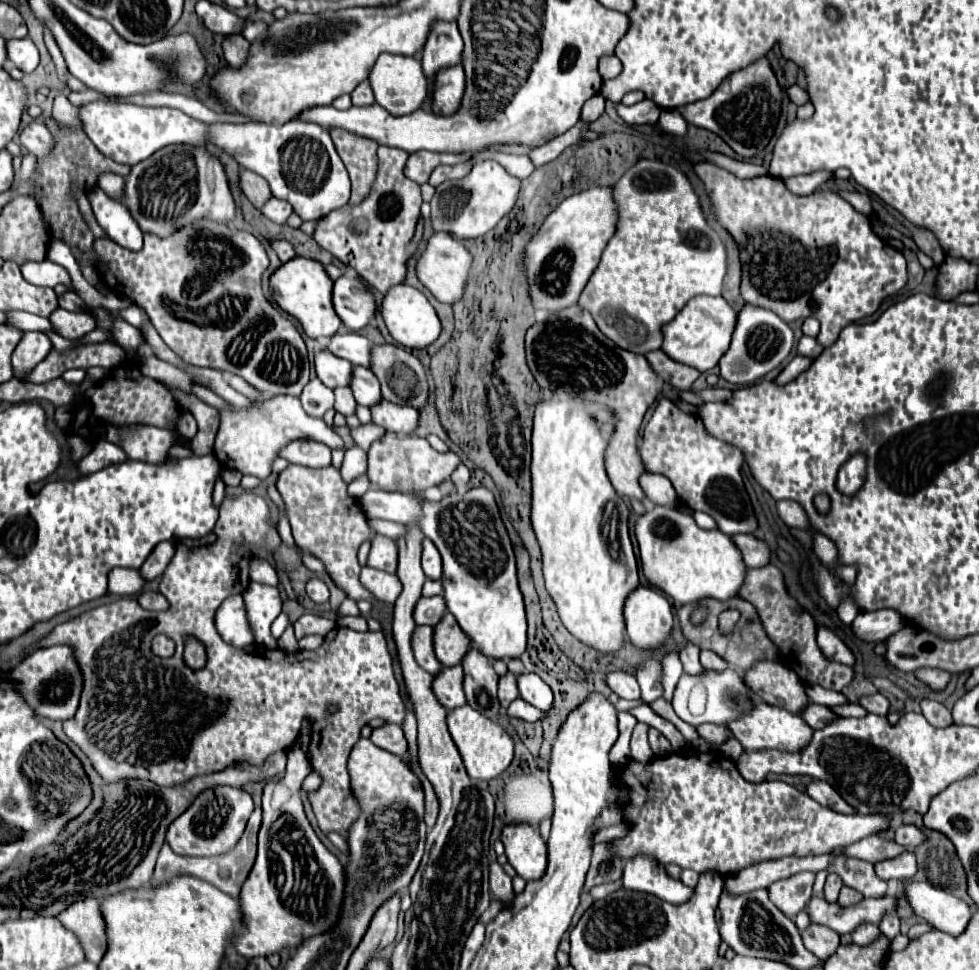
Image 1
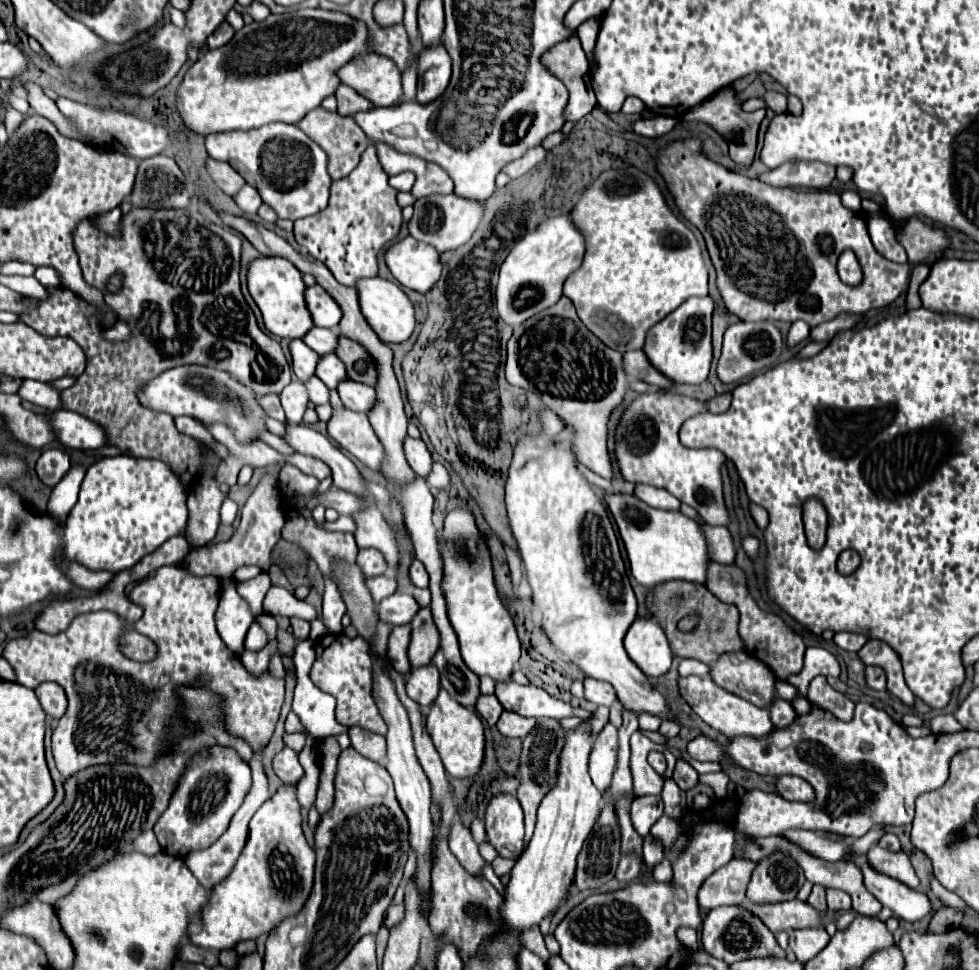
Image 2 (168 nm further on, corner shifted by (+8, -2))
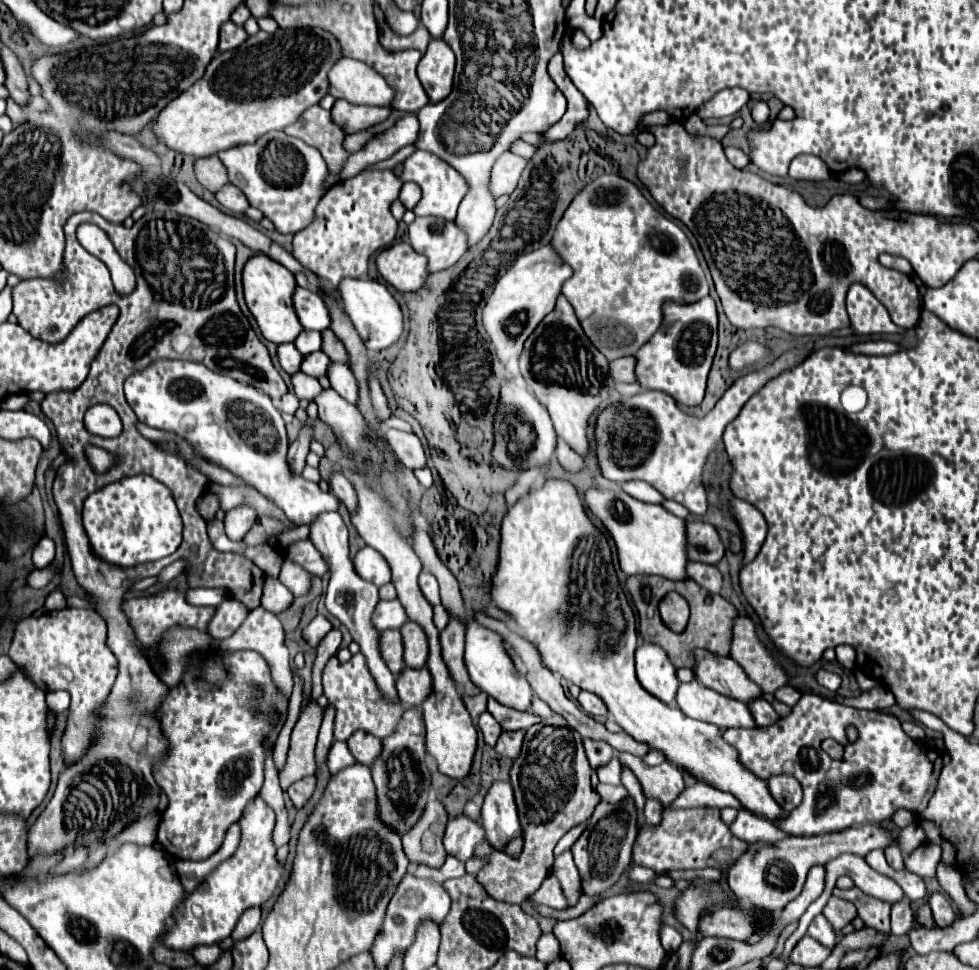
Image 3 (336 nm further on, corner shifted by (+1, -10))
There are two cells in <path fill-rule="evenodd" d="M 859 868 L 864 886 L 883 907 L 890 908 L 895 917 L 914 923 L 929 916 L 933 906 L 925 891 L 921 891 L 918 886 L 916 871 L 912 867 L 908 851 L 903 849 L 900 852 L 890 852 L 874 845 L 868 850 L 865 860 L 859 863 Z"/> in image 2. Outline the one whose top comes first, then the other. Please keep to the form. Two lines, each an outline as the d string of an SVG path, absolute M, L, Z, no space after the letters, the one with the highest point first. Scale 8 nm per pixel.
M874 845L868 850L865 860L878 872L896 878L909 888L919 888L916 871L912 867L908 851L903 849L900 852L890 852L881 846Z
M867 860L859 863L863 884L883 907L890 908L893 915L908 923L925 919L932 911L932 905L925 891L912 889L903 882L878 872Z

